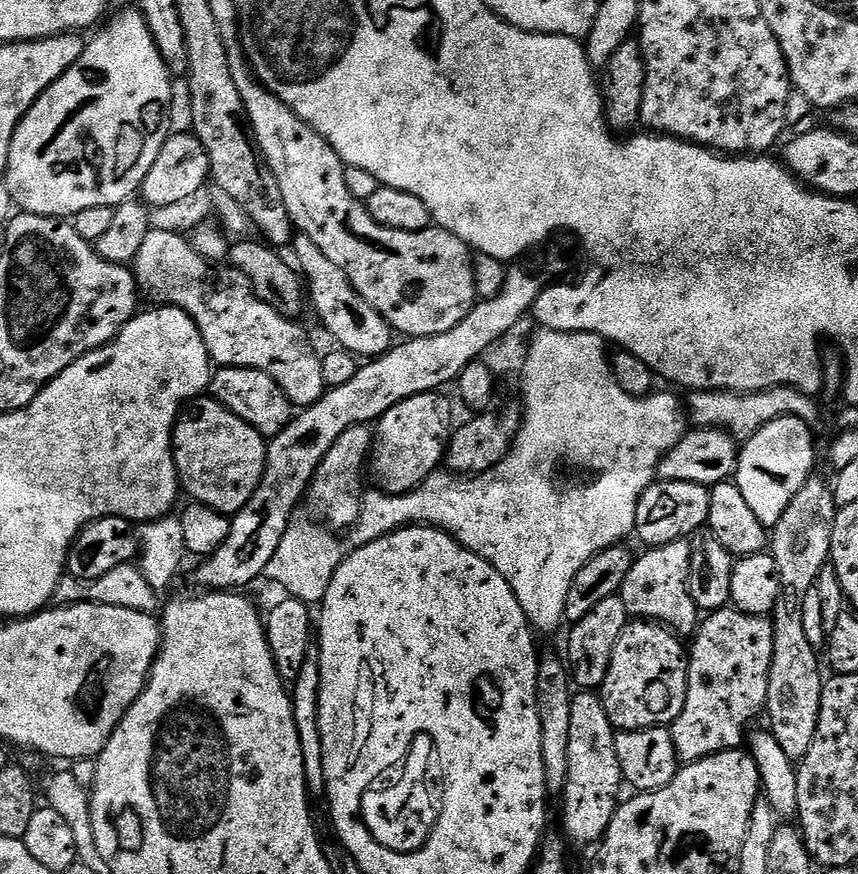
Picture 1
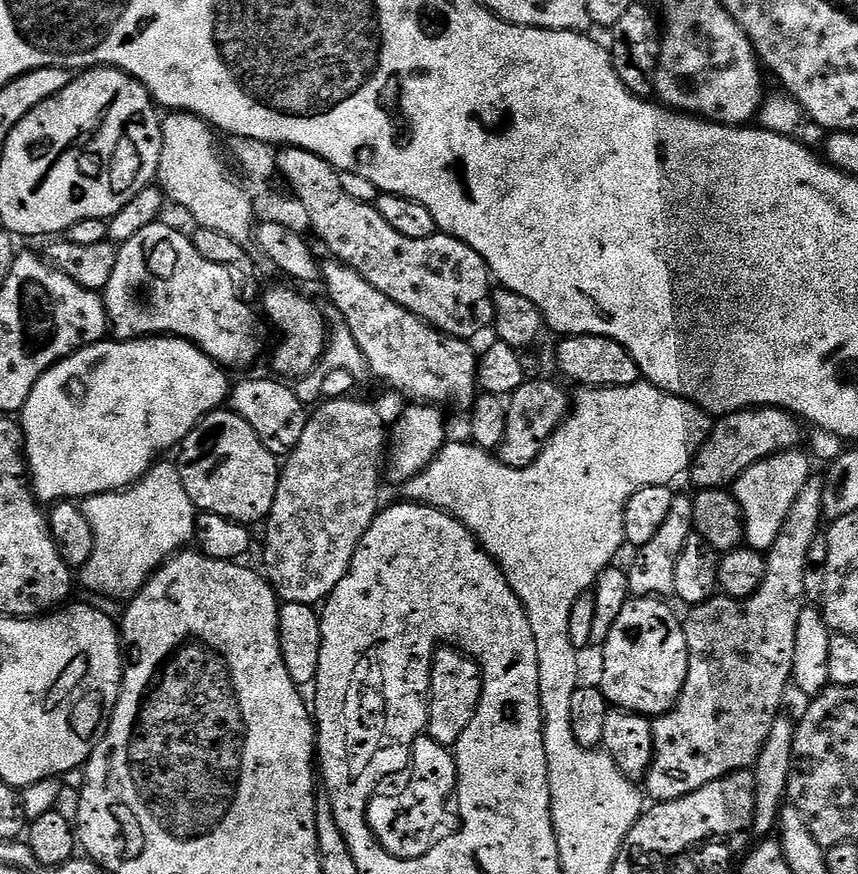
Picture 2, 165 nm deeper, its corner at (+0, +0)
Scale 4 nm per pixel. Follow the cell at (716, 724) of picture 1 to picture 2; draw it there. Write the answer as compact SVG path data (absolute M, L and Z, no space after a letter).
M813 474L806 486L802 486L798 498L794 498L794 506L790 506L790 514L786 514L786 522L782 522L780 536L774 546L767 549L764 581L753 596L744 600L713 598L687 609L688 617L685 615L682 623L690 654L690 670L676 705L664 716L652 720L654 758L642 781L649 801L677 800L723 776L751 769L755 764L766 737L770 735L770 726L774 726L777 716L781 715L784 691L790 688L794 634L798 634L800 611L806 607L804 571L812 543L821 535L824 520L823 489L823 475Z

